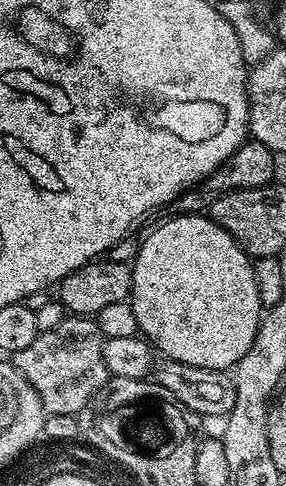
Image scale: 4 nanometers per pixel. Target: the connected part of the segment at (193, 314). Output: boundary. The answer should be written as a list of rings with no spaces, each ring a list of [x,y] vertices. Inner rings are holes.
[[[193,214],[190,216],[173,216],[165,219],[165,224],[160,224],[148,237],[139,241],[136,258],[132,261],[132,294],[130,303],[134,310],[134,318],[138,318],[138,326],[145,340],[152,345],[157,353],[161,352],[161,357],[177,360],[186,366],[198,366],[199,368],[219,368],[221,370],[231,370],[236,363],[250,350],[254,342],[254,334],[260,325],[262,315],[262,305],[258,298],[258,282],[254,278],[252,269],[253,261],[250,259],[243,246],[240,245],[230,233],[222,226],[213,222],[212,217],[207,214]]]

